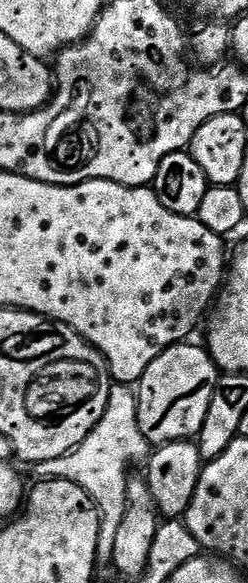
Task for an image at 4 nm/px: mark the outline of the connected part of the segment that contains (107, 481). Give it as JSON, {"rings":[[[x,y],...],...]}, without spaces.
{"rings":[[[114,383],[110,387],[108,407],[104,411],[100,423],[96,423],[96,427],[88,435],[88,439],[84,439],[84,443],[80,443],[80,447],[76,447],[68,455],[64,455],[60,459],[48,459],[36,466],[36,473],[39,473],[37,475],[39,478],[71,481],[80,487],[84,487],[84,491],[88,491],[88,495],[96,503],[98,513],[102,517],[102,526],[98,536],[99,558],[109,559],[112,555],[112,547],[116,547],[116,530],[119,529],[120,519],[124,519],[124,511],[126,510],[126,496],[128,495],[128,487],[126,485],[132,476],[130,464],[133,461],[145,462],[151,449],[150,442],[147,441],[146,436],[140,431],[137,392],[131,386]]]}

